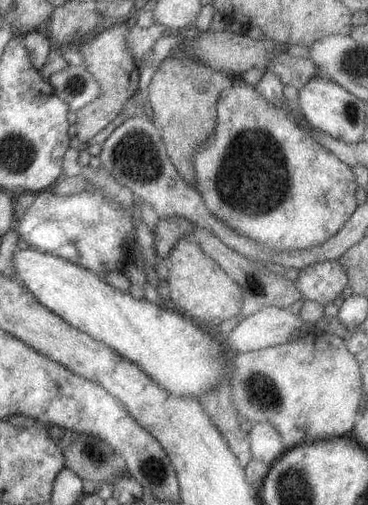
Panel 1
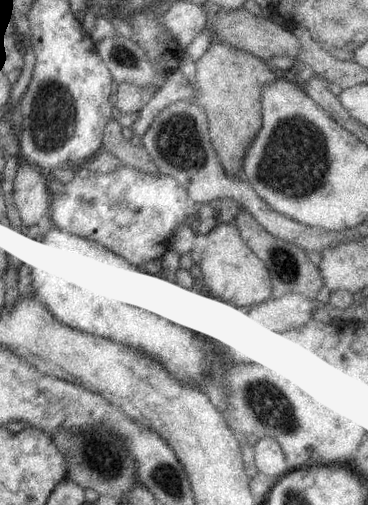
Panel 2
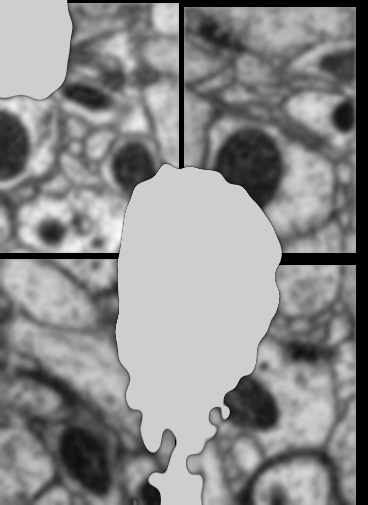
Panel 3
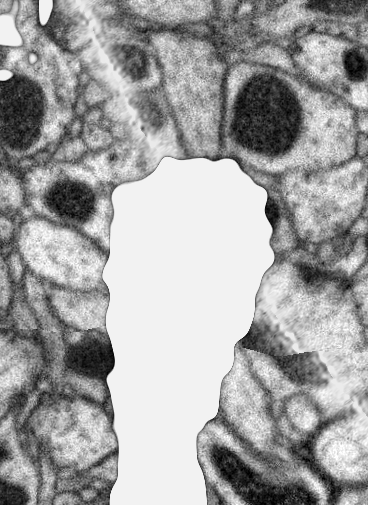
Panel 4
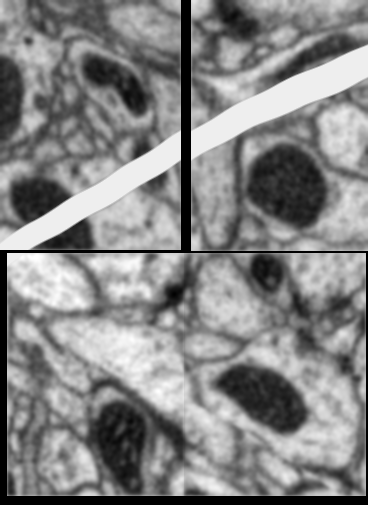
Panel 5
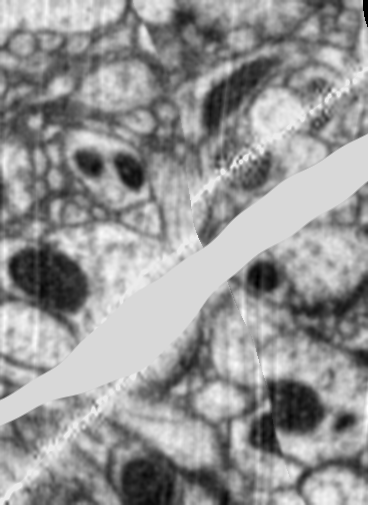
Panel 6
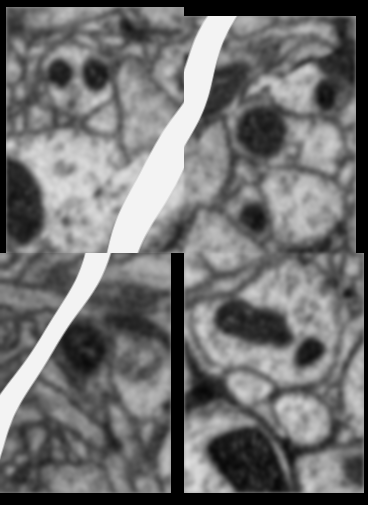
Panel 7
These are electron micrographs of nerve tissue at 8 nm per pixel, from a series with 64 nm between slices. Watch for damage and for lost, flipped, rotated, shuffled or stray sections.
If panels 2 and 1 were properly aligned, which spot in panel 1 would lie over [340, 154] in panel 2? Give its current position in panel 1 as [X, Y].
[303, 164]

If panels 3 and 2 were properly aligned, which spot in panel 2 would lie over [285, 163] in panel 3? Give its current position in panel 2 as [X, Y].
[337, 159]

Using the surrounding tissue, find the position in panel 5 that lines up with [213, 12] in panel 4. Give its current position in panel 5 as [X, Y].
[217, 58]

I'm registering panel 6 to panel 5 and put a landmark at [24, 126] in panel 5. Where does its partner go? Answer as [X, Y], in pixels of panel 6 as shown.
[15, 212]

